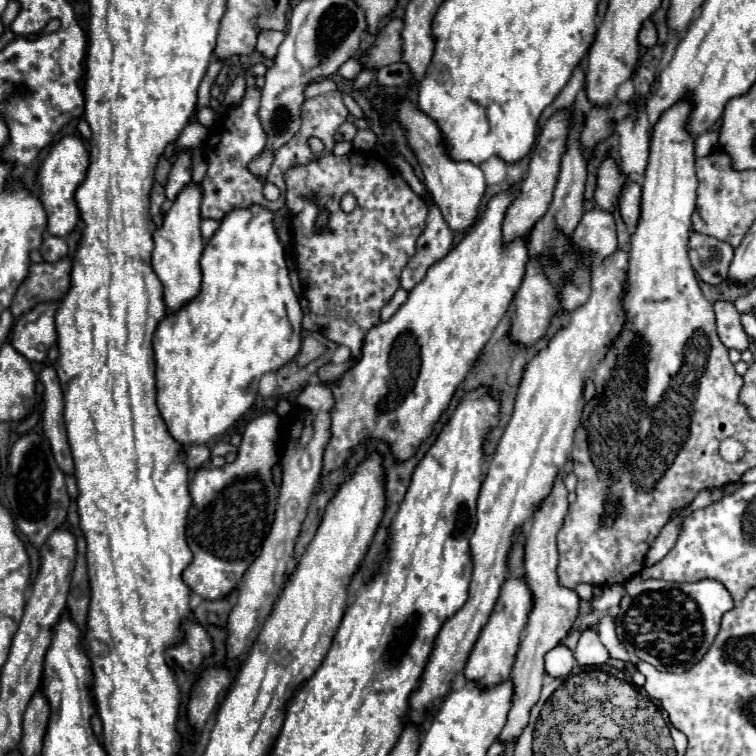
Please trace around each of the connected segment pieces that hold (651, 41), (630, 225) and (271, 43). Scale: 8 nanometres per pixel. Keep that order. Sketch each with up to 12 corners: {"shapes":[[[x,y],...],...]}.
{"shapes":[[[647,19],[639,33],[639,45],[651,49],[657,43],[657,31]],[[625,185],[619,209],[633,231],[641,215],[641,187]],[[261,31],[257,51],[273,59],[285,31]]]}

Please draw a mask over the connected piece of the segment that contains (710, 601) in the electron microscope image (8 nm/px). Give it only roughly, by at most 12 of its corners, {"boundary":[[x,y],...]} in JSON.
{"boundary":[[713,579],[627,581],[617,637],[683,673],[733,609]]}

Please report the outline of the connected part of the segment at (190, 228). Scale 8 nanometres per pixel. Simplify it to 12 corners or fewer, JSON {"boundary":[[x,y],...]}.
{"boundary":[[185,185],[153,231],[167,309],[201,289],[201,185]]}

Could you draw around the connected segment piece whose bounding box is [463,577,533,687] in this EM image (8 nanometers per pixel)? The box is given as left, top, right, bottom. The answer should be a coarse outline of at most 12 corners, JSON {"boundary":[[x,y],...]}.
{"boundary":[[509,577],[463,673],[489,687],[509,679],[533,609]]}

